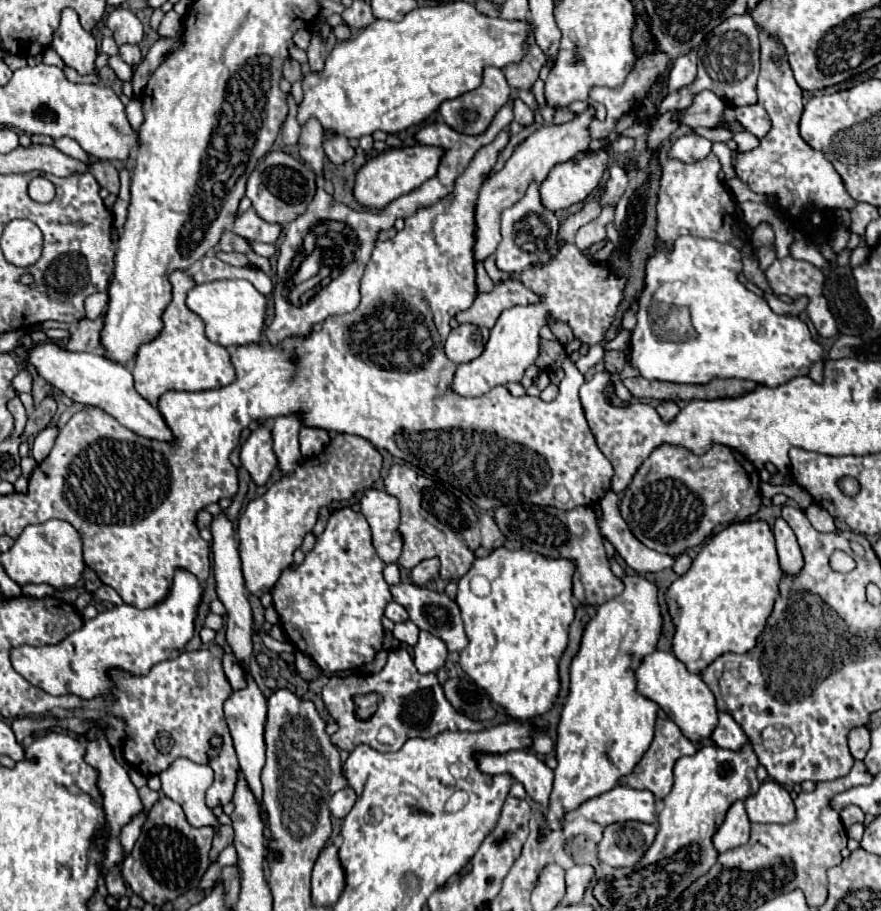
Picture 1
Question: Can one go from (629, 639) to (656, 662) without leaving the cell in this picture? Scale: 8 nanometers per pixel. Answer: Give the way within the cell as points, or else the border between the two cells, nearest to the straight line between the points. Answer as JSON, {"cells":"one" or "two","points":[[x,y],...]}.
{"cells":"two","points":[[658,650],[643,659],[636,672],[636,676],[639,693],[647,697],[647,699],[655,701],[660,708]]}

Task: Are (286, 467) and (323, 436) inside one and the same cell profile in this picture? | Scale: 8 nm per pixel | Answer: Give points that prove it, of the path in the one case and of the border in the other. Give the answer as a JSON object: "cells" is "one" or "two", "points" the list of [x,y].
{"cells":"two","points":[[304,426],[301,427],[299,437],[300,452],[301,455],[304,457],[304,460]]}

